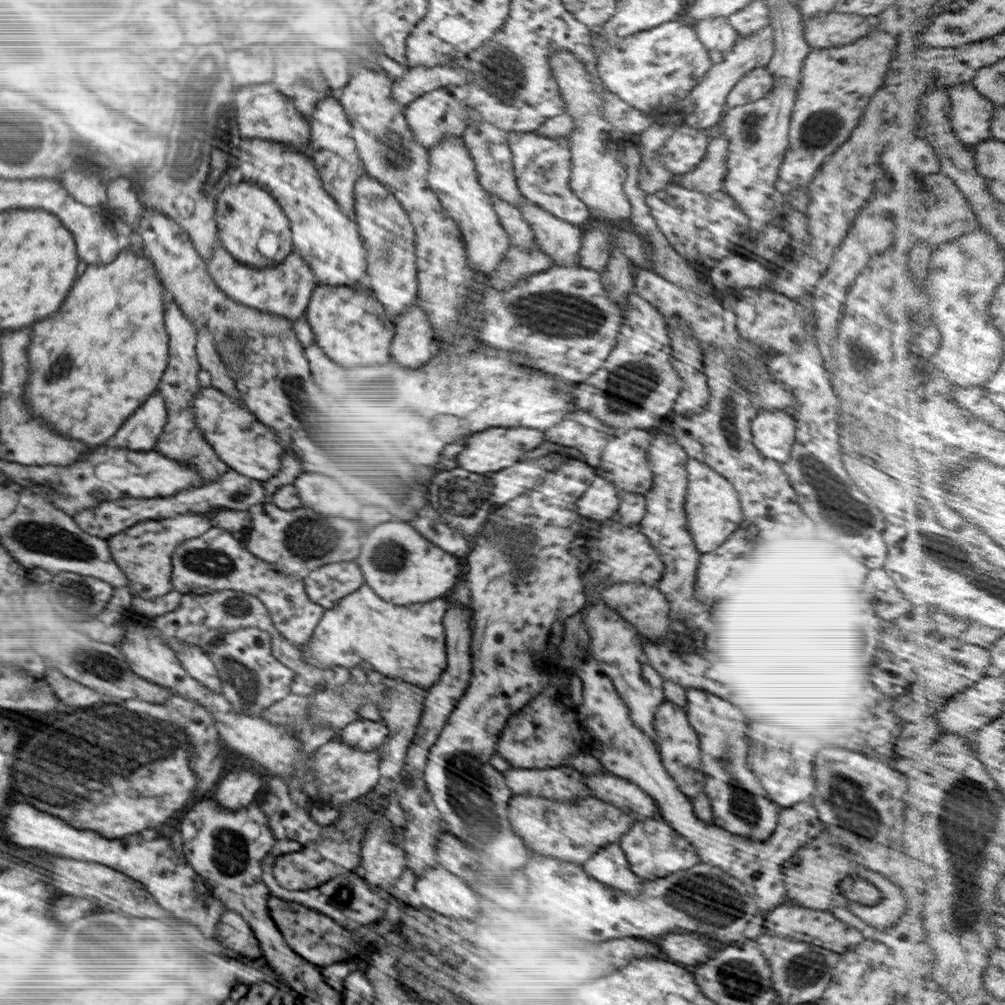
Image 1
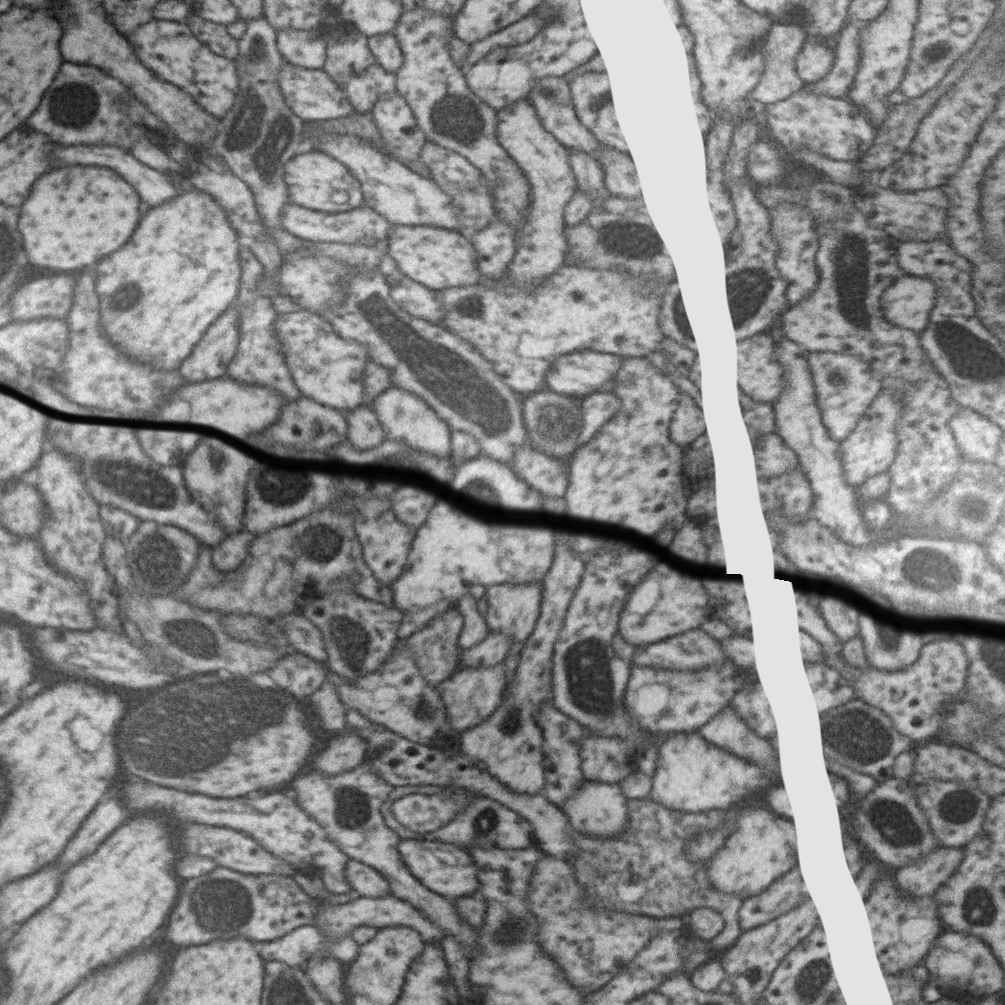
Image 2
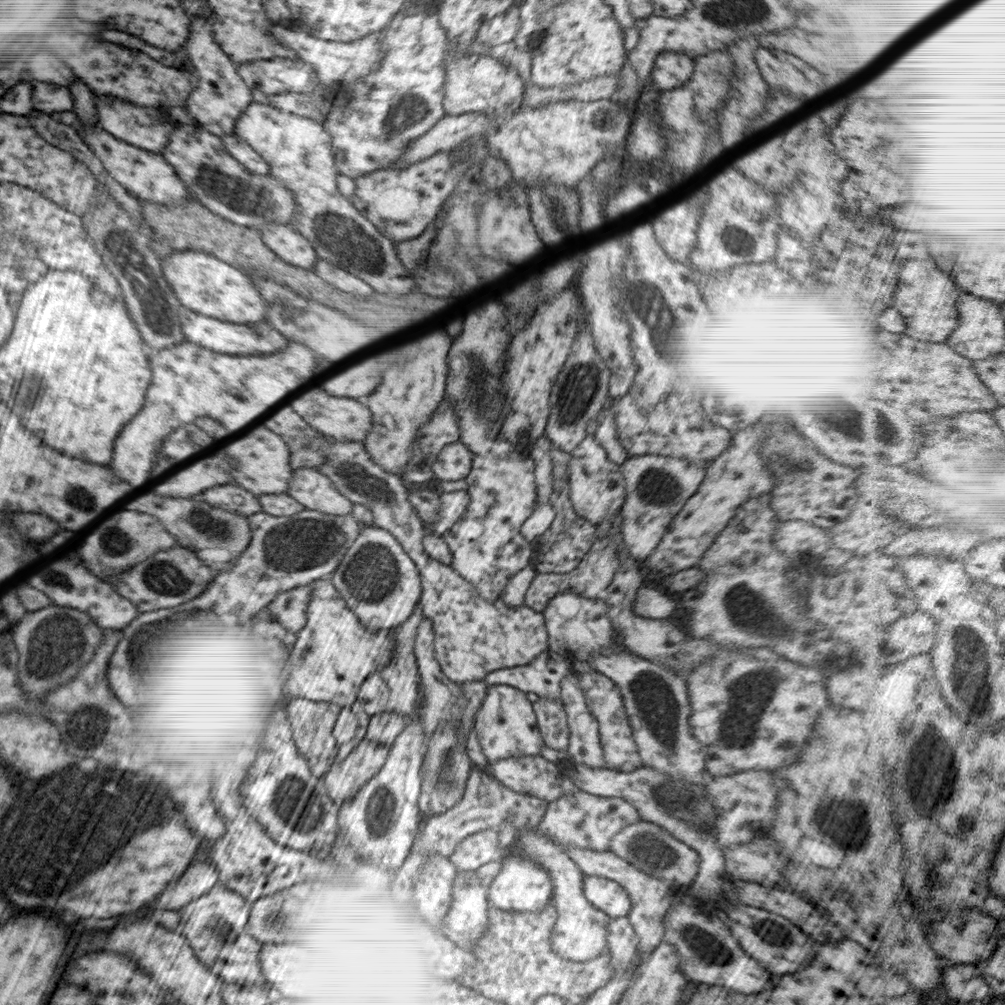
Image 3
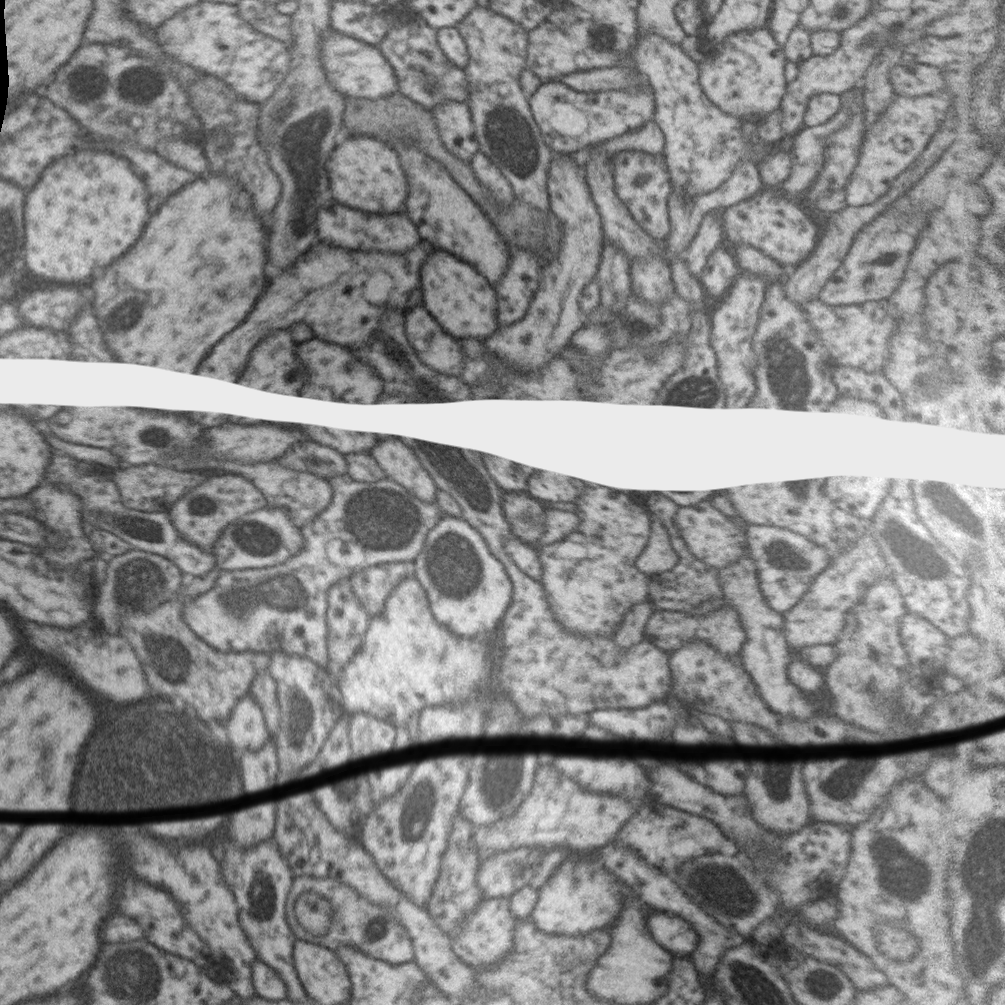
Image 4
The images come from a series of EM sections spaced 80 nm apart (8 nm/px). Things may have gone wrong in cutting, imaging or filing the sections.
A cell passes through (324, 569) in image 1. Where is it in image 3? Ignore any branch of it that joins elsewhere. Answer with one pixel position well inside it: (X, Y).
(289, 608)

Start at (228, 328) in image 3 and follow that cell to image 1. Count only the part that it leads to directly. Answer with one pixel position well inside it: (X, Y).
(288, 290)

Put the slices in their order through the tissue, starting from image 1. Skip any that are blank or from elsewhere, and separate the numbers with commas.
1, 2, 4, 3

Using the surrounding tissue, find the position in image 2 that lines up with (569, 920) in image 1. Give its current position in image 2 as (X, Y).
(692, 793)

